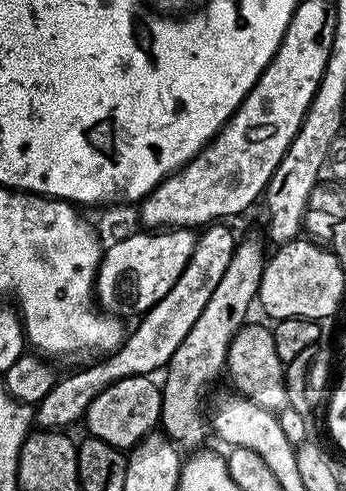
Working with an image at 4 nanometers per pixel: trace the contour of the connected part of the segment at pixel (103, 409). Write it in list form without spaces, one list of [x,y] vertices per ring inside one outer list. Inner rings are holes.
[[[133,375],[105,387],[86,410],[84,424],[90,430],[87,432],[121,451],[134,447],[159,426],[162,418],[162,388],[154,381],[148,375]]]

